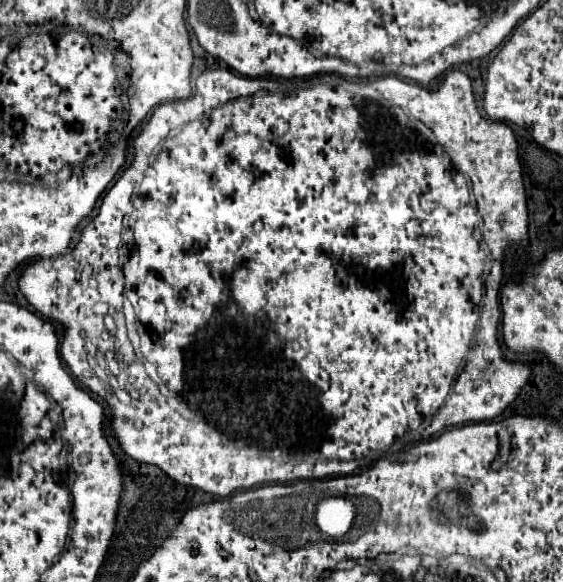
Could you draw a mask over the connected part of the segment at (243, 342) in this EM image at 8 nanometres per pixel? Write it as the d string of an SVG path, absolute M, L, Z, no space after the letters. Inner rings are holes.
M216 69L216 71L204 71L204 73L202 73L202 75L200 75L200 77L198 77L198 79L196 79L196 93L194 93L194 95L192 95L192 97L188 97L188 99L184 99L184 101L176 101L176 103L166 103L166 105L160 105L160 107L158 107L158 109L156 109L156 111L154 111L154 113L152 113L152 117L150 117L150 121L148 121L148 123L146 123L146 125L144 125L144 127L142 127L142 131L140 131L140 135L138 135L138 137L136 137L136 139L134 139L134 161L132 161L132 165L130 165L130 167L128 167L128 169L126 169L126 171L124 171L124 173L122 173L122 175L120 175L120 179L118 179L118 181L116 181L116 183L114 183L114 185L112 185L112 187L110 187L110 191L108 191L108 193L106 193L106 195L104 195L104 199L102 199L102 203L100 203L100 211L98 211L98 215L96 215L96 217L94 217L94 219L92 219L92 221L90 221L90 223L88 223L88 225L86 225L86 227L84 227L84 229L82 229L82 235L80 235L80 239L78 239L78 243L76 243L76 247L74 247L74 249L72 249L72 251L70 251L70 253L66 253L66 255L58 255L58 257L54 257L54 259L38 259L38 261L34 261L34 263L30 263L30 265L28 265L28 267L26 267L26 269L24 269L24 273L22 273L22 275L20 275L20 279L18 279L18 287L20 287L20 291L22 291L22 295L24 295L24 297L26 297L26 301L28 301L28 303L30 303L30 305L32 305L32 307L34 307L34 309L36 309L36 311L38 311L38 313L42 313L42 315L44 315L44 317L46 317L46 319L52 319L52 321L58 321L58 323L60 323L60 325L62 325L62 327L64 327L64 339L62 339L62 345L60 345L60 355L62 355L62 359L64 359L64 361L66 361L66 365L68 365L68 369L70 369L70 371L72 371L72 373L74 373L74 377L76 377L76 379L78 379L78 381L80 381L80 383L82 383L82 385L84 385L84 387L88 387L88 389L90 389L90 391L92 391L92 393L94 393L94 395L98 395L98 397L100 397L100 399L102 399L102 401L106 401L106 403L108 403L108 407L110 407L110 429L112 429L112 433L114 433L114 437L116 437L116 441L118 441L118 443L120 443L120 447L122 447L122 451L124 451L124 453L126 453L126 455L130 455L130 457L132 457L132 459L136 459L136 461L140 461L140 463L150 463L150 465L158 465L158 467L160 467L160 469L164 469L164 471L166 471L166 475L168 475L168 477L172 477L172 479L174 479L174 481L178 481L178 483L182 483L182 485L192 485L192 487L198 487L198 489L202 489L202 491L206 491L206 493L212 493L212 495L218 495L218 497L228 497L228 495L232 495L232 493L236 493L236 491L246 491L246 489L252 489L252 487L258 487L258 485L266 485L266 483L288 483L288 481L298 481L298 479L324 479L324 477L332 477L332 475L348 475L348 473L354 473L354 471L356 471L356 469L360 469L360 467L368 467L368 465L372 465L372 463L374 463L374 461L378 461L378 459L372 459L372 455L380 455L380 453L396 453L396 451L400 451L400 449L402 449L402 445L404 445L404 443L416 443L416 441L418 441L418 439L426 439L426 437L432 437L432 435L434 435L434 433L440 433L440 431L444 431L444 429L446 429L446 427L454 427L454 425L462 425L462 423L470 423L470 421L492 421L492 419L494 419L494 417L498 417L498 415L500 415L500 413L502 413L502 411L504 411L504 409L506 409L506 407L508 407L508 405L510 405L510 403L512 403L512 401L514 401L514 399L516 399L516 397L518 397L518 393L520 393L520 389L522 389L522 387L524 387L524 385L526 385L526 383L528 383L528 379L530 379L530 375L532 375L532 369L530 369L530 365L526 365L526 363L520 363L520 361L506 361L506 359L504 359L504 355L502 355L502 347L500 347L500 343L498 343L498 321L500 321L500 305L498 305L498 291L500 291L500 283L502 283L502 277L504 277L504 267L502 267L502 259L504 259L504 253L506 253L506 249L508 249L508 247L510 247L510 245L516 245L516 247L520 247L520 249L524 249L524 251L526 251L526 253L528 253L528 209L527 209L527 203L526 203L526 195L524 195L524 181L522 181L522 167L520 167L520 161L518 161L518 143L516 143L516 137L514 137L514 133L512 133L512 129L510 129L510 127L508 127L508 125L506 125L506 123L500 123L500 121L488 121L488 119L484 119L484 117L482 117L482 115L480 115L480 111L478 111L478 107L476 107L476 99L474 99L474 93L472 93L472 83L470 83L470 79L468 79L468 75L466 75L466 73L462 73L462 71L460 71L460 69L454 69L454 71L448 71L448 73L446 73L446 75L444 75L444 79L442 79L442 83L440 83L440 87L436 87L436 89L426 89L426 87L422 87L422 85L410 85L410 83L408 83L408 81L402 81L402 79L394 79L394 75L388 75L388 77L382 77L382 79L376 79L376 81L366 81L366 83L362 83L362 81L346 81L346 79L344 79L344 77L340 77L340 75L332 75L332 73L330 73L330 75L318 75L318 77L312 77L312 79L298 79L298 81L296 81L296 79L294 79L294 81L286 81L286 79L250 79L250 77L238 77L238 73L234 73L234 71L222 71L222 69ZM394 107L400 107L400 109L402 109L402 111L408 111L408 113L410 113L410 115L412 115L412 117L414 117L414 119L416 119L416 121L420 121L420 123L424 123L424 125L426 125L426 127L428 127L428 129L430 129L430 131L432 131L432 135L434 135L434 141L436 141L436 143L438 143L438 145L440 145L440 147L430 147L430 149L416 149L416 151L410 151L410 147L406 147L406 119L396 119L396 117L394 117ZM126 209L132 209L132 211L130 211L130 219L128 219L128 225L126 225L126 231L124 231L124 233L122 233L122 223L124 223L124 215L126 215ZM478 211L480 211L480 215L482 215L482 217L484 217L484 239L486 239L486 241L484 241L484 239L482 239L482 219L478 219ZM120 237L122 237L122 243L124 243L124 247L126 247L126 249L128 249L128 261L126 261L126 265L124 265L124 275L123 275L123 272L122 272L122 261L120 261ZM488 253L490 253L490 255L492 255L492 269L490 269L490 275L488 275L488 277L486 277L486 287L484 287L484 273L486 273L486 261L488 261ZM98 291L102 291L102 293L100 293L100 299L102 299L102 301L104 301L104 303L106 303L106 305L108 305L108 315L111 315L111 316L112 316L112 317L114 317L114 318L116 318L116 319L115 319L115 321L118 321L118 323L120 323L120 325L124 325L124 323L126 323L126 335L128 335L128 339L130 339L130 345L132 345L132 349L134 349L134 355L132 355L132 351L130 351L130 353L128 353L128 351L126 351L126 355L122 355L122 353L120 353L120 355L118 355L118 349L114 349L114 351L116 351L116 355L114 355L114 365L116 365L116 367L114 367L114 369L118 369L118 375L116 375L116 373L114 373L114 371L110 371L110 367L108 367L108 365L106 365L106 369L104 369L104 367L100 367L100 365L90 365L90 369L88 369L88 351L84 351L84 347L86 347L86 345L88 345L88 341L92 341L92 339L96 339L96 337L100 337L100 333L102 333L102 331L104 331L104 323L102 323L102 317L100 317L100 315L94 315L94 313L92 313L92 305L94 305L94 299L98 299ZM132 307L134 307L134 313L136 313L136 323L138 323L138 329L140 329L140 337L142 337L142 341L140 341L140 337L139 337L139 336L138 336L138 334L137 334L137 331L136 331L136 330L137 330L137 324L136 324L136 325L135 325L135 323L134 323L134 324L133 324L133 325L130 325L130 324L129 324L129 323L128 323L128 321L127 321L127 317L125 317L125 313L126 313L126 314L127 314L127 315L128 315L128 317L129 317L129 316L130 316L130 312L133 312L133 308L132 308ZM162 381L164 381L164 383L166 383L166 387L168 387L168 391L170 391L170 393L172 393L172 397L176 397L176 399L180 399L180 401L182 401L182 403L183 403L183 406L182 406L182 407L170 407L170 405L168 405L168 403L166 403L166 399L164 399L164 397L162 397L162 395L163 395L163 391L162 391L162 389L161 389L161 388L162 388L162 386L163 386L163 384L164 384L164 383L163 383L163 382L162 382Z

